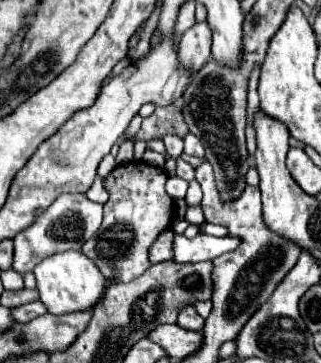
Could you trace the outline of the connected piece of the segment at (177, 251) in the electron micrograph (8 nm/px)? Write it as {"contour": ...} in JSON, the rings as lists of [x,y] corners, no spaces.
{"contour":[[[199,233],[193,239],[185,235],[175,235],[173,239],[173,261],[175,263],[197,263],[197,261],[211,261],[227,251],[233,251],[239,245],[235,237],[211,237]]]}

